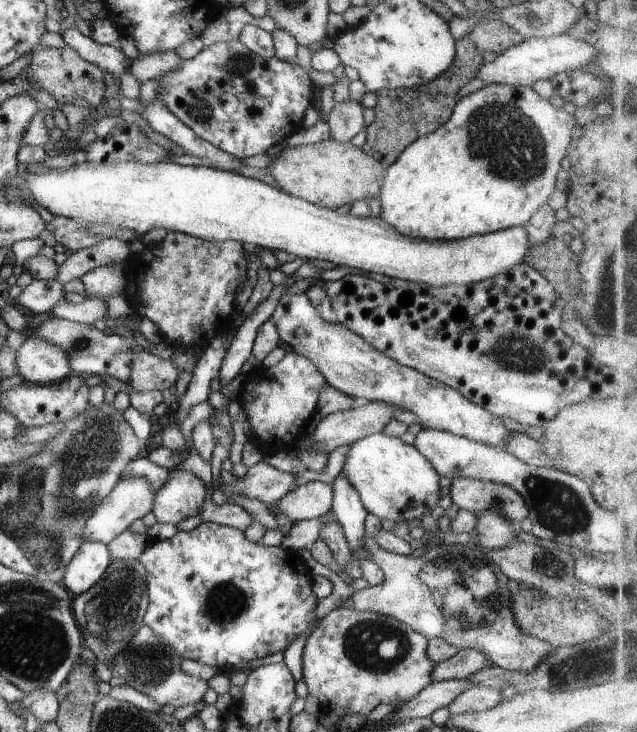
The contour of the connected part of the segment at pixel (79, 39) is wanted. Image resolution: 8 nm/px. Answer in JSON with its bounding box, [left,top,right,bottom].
[60,27,130,80]

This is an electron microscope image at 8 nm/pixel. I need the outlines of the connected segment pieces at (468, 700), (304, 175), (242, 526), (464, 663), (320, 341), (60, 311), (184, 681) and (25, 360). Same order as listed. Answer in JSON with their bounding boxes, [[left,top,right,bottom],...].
[[447,685,503,714],[270,141,384,210],[198,494,253,532],[430,649,494,682],[270,292,510,448],[51,297,108,327],[108,624,208,706],[16,335,72,384]]

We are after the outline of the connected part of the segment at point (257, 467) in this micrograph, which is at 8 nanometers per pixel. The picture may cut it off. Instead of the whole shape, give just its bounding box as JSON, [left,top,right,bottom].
[217,459,296,505]

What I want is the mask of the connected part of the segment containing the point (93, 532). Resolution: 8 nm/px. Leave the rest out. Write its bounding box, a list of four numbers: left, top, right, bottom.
[82,478,156,544]

